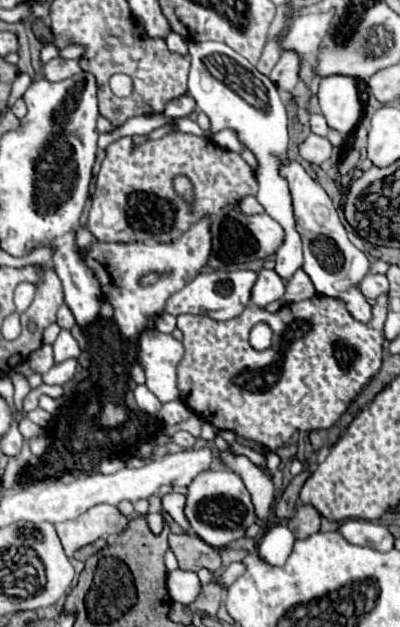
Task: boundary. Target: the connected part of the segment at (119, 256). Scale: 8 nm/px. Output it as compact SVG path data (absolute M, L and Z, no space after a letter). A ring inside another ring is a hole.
M210 216L194 222L186 232L172 244L120 244L120 242L92 242L88 250L78 248L84 264L94 272L98 282L104 282L104 298L114 308L114 322L126 340L136 340L150 318L162 314L162 306L174 290L180 290L186 282L194 280L200 270L208 264L212 252ZM146 272L160 272L162 278L154 286L138 286L138 278Z

